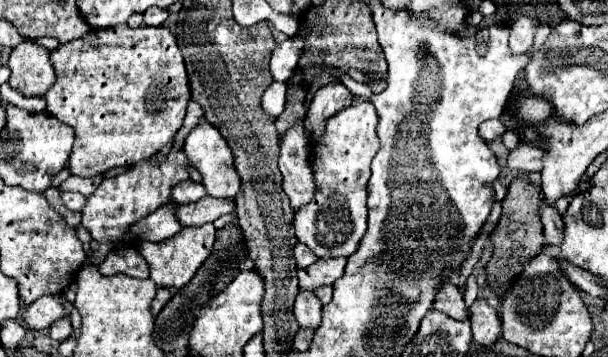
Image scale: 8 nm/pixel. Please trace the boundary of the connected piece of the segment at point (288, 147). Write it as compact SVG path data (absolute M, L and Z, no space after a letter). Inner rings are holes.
M303 124L285 132L281 142L279 170L283 174L283 190L291 202L293 212L313 200L317 186L313 184L313 170L309 168L309 140Z

